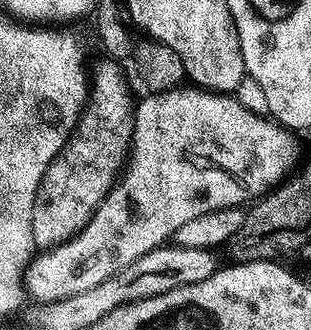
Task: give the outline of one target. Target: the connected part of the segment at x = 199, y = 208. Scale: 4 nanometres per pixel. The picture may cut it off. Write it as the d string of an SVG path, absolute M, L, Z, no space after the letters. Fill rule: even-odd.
M177 88L158 93L147 93L146 99L143 102L141 99L135 105L134 139L130 141L129 159L118 181L108 192L106 199L96 208L96 212L90 218L90 223L74 238L69 238L67 242L61 242L58 246L52 246L49 250L35 253L35 258L33 255L27 261L26 273L22 276L22 285L25 293L29 297L31 294L38 301L38 304L64 300L68 296L76 296L76 292L88 292L88 288L96 288L96 284L100 284L100 280L108 280L108 276L116 276L116 272L120 272L120 268L124 268L127 264L132 264L132 260L140 260L140 256L144 256L149 250L167 245L173 239L176 228L180 228L180 224L188 224L188 220L196 220L196 216L204 216L204 212L245 207L255 196L265 195L267 191L277 187L283 181L284 175L287 173L287 171L285 172L286 166L290 166L294 162L295 135L291 131L279 126L269 117L248 112L248 108L244 108L244 104L240 104L237 97L230 94L215 94L201 88L184 89Z

